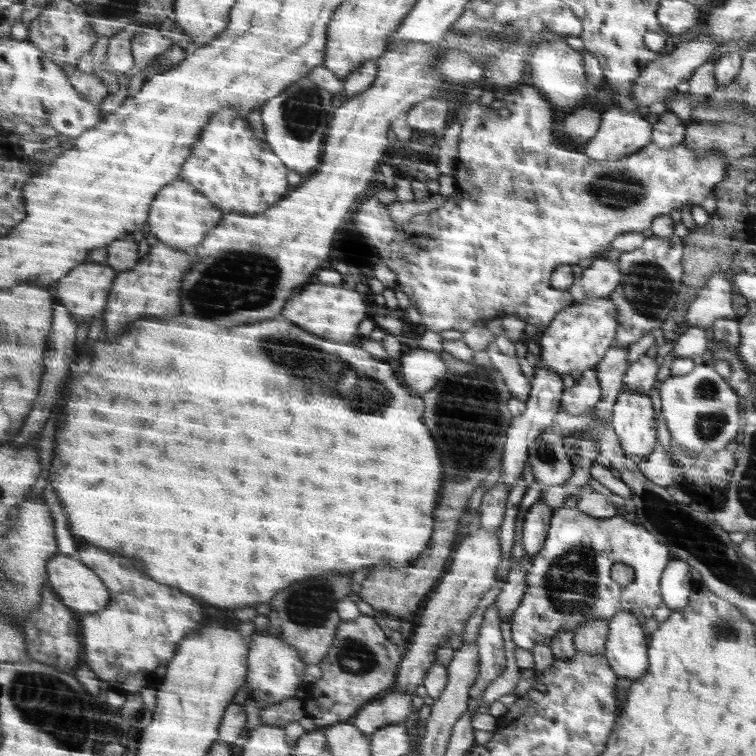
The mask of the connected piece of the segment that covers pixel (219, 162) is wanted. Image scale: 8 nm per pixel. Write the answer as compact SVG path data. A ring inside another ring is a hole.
M223 108L218 114L213 114L212 120L205 126L190 156L182 165L180 174L183 181L198 186L197 189L224 214L264 212L266 208L282 200L282 196L288 192L288 168L272 152L269 144L254 136L252 128L242 117L246 116L241 116L233 108Z

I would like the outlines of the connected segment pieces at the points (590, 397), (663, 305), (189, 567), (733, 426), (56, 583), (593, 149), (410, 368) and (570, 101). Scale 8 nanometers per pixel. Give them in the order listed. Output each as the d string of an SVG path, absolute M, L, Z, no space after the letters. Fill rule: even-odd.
M595 367L583 371L582 379L575 381L573 387L565 388L561 404L568 415L578 416L594 409L601 400L602 386Z
M672 234L668 238L652 235L645 238L640 248L620 255L617 265L622 276L619 285L609 294L618 310L616 346L634 344L663 325L682 290L684 251L684 242L678 235Z
M180 314L178 318L144 317L134 321L117 339L102 337L100 342L84 344L81 348L82 356L76 358L72 376L66 382L66 404L60 412L62 422L58 424L55 455L49 475L67 510L71 531L78 542L96 544L104 550L114 548L112 552L120 552L130 560L138 558L146 566L146 574L154 580L186 590L186 594L200 596L210 604L228 608L268 602L282 588L310 576L348 574L360 568L372 568L374 564L408 566L426 548L432 534L432 510L436 506L442 480L440 456L428 428L422 424L422 412L416 412L412 396L396 376L394 368L386 362L376 360L354 344L330 342L302 328L298 330L298 326L290 324L286 318L252 322L250 326L222 328L214 322L204 322L186 314ZM330 356L338 356L348 364L348 368L364 368L368 376L378 378L378 386L384 390L388 400L388 404L384 404L384 412L382 408L378 412L360 412L354 408L350 410L344 400L330 400L330 392L326 388L320 388L318 392L318 386L310 386L294 374L296 368L304 366L324 368L330 362Z
M707 362L696 365L688 374L670 375L659 387L662 416L672 441L681 444L686 451L698 455L702 451L720 453L728 442L735 441L738 434L738 402L737 391L728 384L726 378L714 371L712 364ZM714 442L714 444L708 444Z
M59 554L49 564L50 584L60 598L76 611L96 615L108 608L112 593L97 571L77 556Z
M619 105L608 106L602 113L596 134L583 147L590 158L615 161L637 153L650 144L652 126L638 111L626 111Z
M412 350L408 352L402 358L400 373L402 373L402 378L406 378L406 382L410 382L410 386L414 386L410 394L422 396L424 392L428 392L436 384L436 380L444 376L445 364L442 362L438 354L432 351Z
M555 37L546 44L540 44L534 50L530 64L532 64L530 84L541 90L550 102L554 102L560 108L574 109L574 106L594 89L586 79L582 53L570 47L564 39L559 37Z

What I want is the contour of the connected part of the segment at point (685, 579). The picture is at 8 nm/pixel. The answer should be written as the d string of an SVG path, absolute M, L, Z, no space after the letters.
M674 559L666 565L664 576L661 578L660 589L666 608L670 612L682 612L688 604L692 580L690 565L680 559Z

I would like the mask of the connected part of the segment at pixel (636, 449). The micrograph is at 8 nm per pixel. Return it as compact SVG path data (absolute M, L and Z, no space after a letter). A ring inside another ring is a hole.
M623 385L611 419L620 449L634 463L642 462L652 455L654 446L657 446L654 408L650 396L642 396L642 393Z

